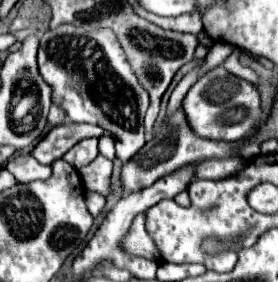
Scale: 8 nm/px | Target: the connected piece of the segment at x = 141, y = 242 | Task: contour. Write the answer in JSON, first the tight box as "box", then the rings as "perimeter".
{"box":[120,214,160,262],"perimeter":[[[138,214],[132,220],[132,226],[124,234],[120,248],[124,248],[124,252],[128,252],[132,256],[144,257],[148,260],[154,260],[154,262],[160,261],[160,254],[156,252],[156,246],[152,244],[152,238],[148,236],[148,232],[144,228],[144,214]]]}

